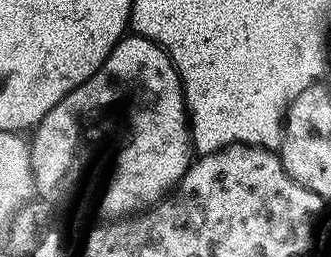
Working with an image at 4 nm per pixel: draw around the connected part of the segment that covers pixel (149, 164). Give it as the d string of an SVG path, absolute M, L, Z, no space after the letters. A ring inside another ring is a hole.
M136 33L123 36L114 45L102 67L87 82L80 84L72 92L68 92L68 96L64 96L64 100L60 100L60 104L56 104L56 108L52 108L52 112L48 112L48 116L44 116L44 120L38 122L32 131L29 143L34 189L45 201L55 207L67 206L70 210L83 210L86 214L95 214L98 217L95 219L98 220L117 220L137 214L161 202L177 187L192 161L192 139L186 112L186 97L182 94L182 82L178 79L178 73L172 64L172 60L152 40L142 38Z

